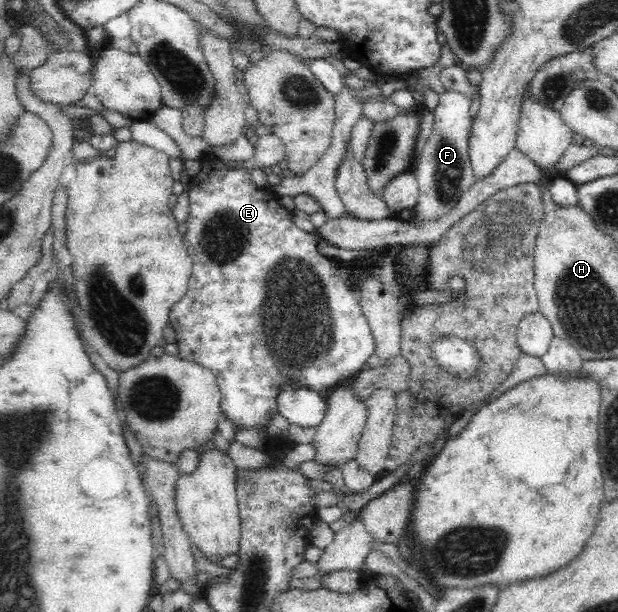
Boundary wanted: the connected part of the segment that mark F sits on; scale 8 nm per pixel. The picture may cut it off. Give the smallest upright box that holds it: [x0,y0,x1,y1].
[411,91,474,226]

